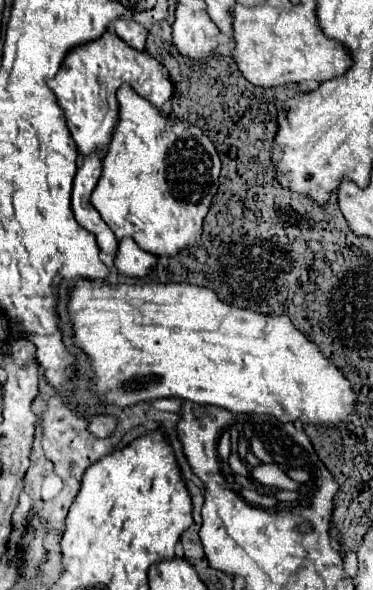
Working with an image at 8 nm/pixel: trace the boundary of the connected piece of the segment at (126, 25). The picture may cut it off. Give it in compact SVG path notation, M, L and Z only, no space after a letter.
M124 16L120 20L116 20L112 24L112 32L122 38L128 46L136 48L136 50L144 50L144 42L146 42L146 30L134 22L130 16Z

